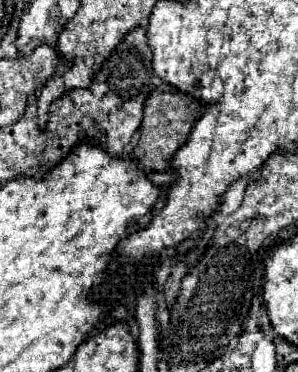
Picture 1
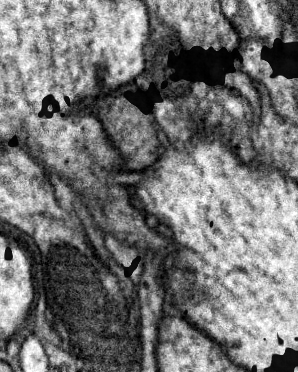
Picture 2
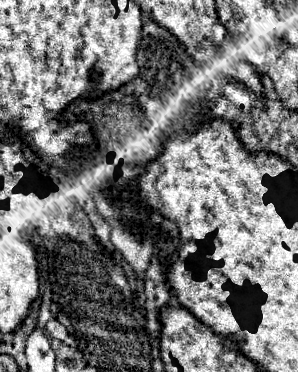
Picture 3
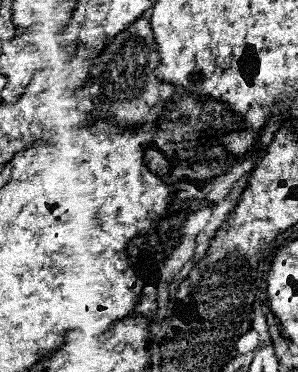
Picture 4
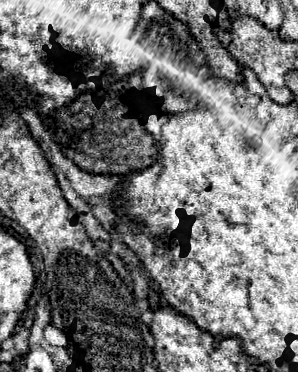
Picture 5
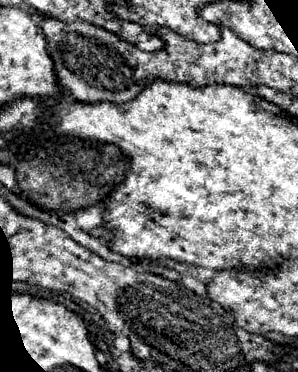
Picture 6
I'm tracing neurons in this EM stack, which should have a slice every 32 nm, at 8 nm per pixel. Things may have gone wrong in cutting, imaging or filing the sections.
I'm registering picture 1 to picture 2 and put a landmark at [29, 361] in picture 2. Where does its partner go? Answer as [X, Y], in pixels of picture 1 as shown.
[268, 361]

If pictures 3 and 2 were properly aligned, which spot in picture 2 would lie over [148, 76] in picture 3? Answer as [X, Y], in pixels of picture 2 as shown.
[154, 71]

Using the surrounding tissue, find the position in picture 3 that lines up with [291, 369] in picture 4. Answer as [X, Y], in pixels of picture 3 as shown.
[12, 356]

